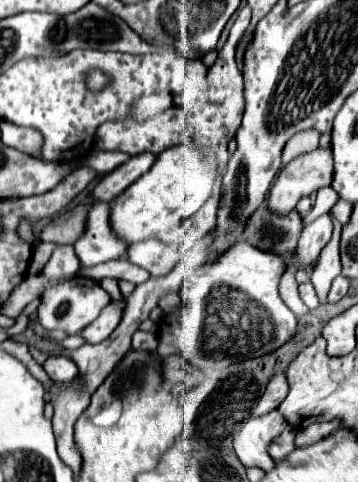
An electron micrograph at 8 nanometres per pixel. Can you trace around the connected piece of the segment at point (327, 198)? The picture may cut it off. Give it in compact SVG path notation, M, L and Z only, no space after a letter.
M330 186L320 188L320 190L318 190L318 196L316 196L316 202L314 202L314 206L312 206L312 210L304 216L304 218L306 218L304 224L310 224L314 218L326 214L336 202L338 202L338 194L336 194Z

